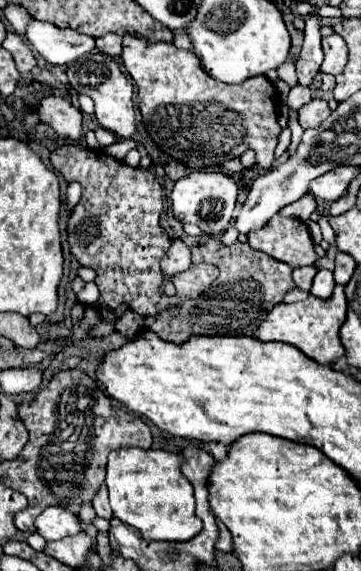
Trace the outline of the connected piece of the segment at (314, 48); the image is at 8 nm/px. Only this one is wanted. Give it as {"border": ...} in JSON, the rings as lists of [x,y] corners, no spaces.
{"border":[[[307,17],[305,23],[305,43],[297,61],[297,77],[301,85],[311,85],[313,77],[319,73],[321,61],[323,61],[323,49],[321,49],[321,27],[331,26],[337,21],[345,21],[345,17]]]}

